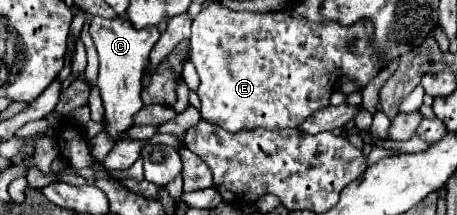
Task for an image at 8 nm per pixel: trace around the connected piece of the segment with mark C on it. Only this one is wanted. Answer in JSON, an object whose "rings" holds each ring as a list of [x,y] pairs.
{"rings":[[[93,17],[89,23],[89,33],[95,43],[97,55],[99,55],[99,79],[97,87],[101,91],[103,99],[103,109],[105,109],[105,133],[119,141],[125,137],[125,131],[135,125],[133,115],[143,107],[141,101],[141,81],[143,81],[143,71],[149,59],[149,53],[157,39],[161,37],[161,31],[157,27],[145,27],[145,29],[135,29],[129,25],[127,19],[101,19]]]}

